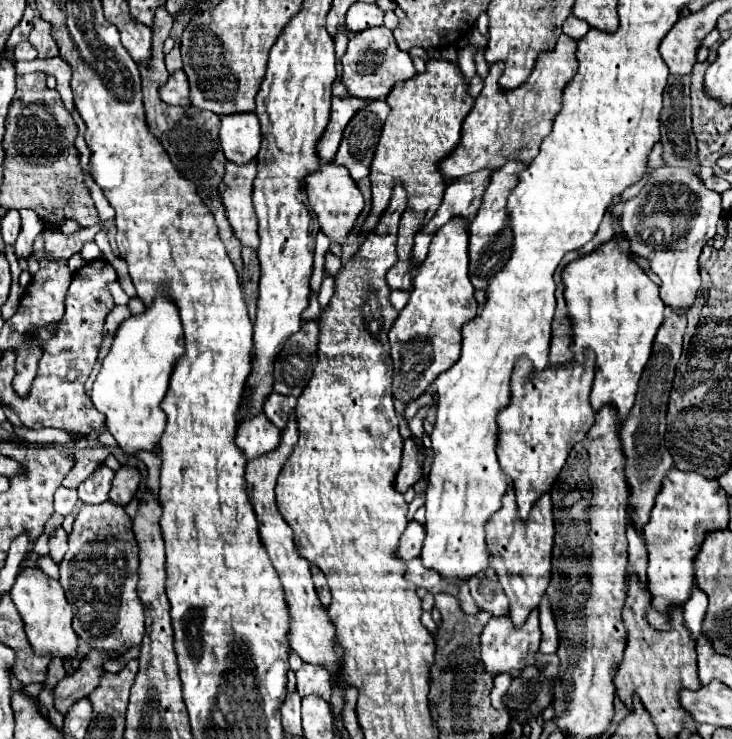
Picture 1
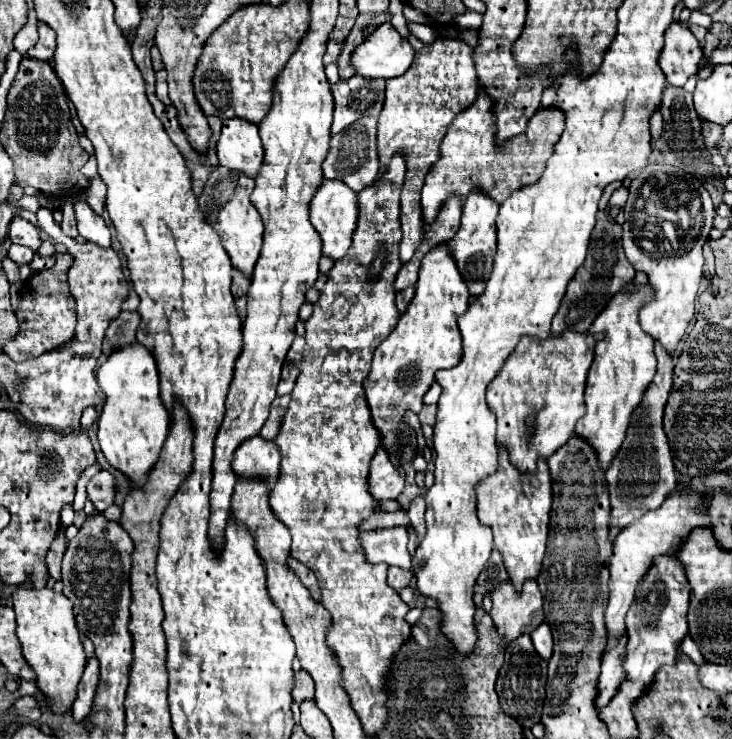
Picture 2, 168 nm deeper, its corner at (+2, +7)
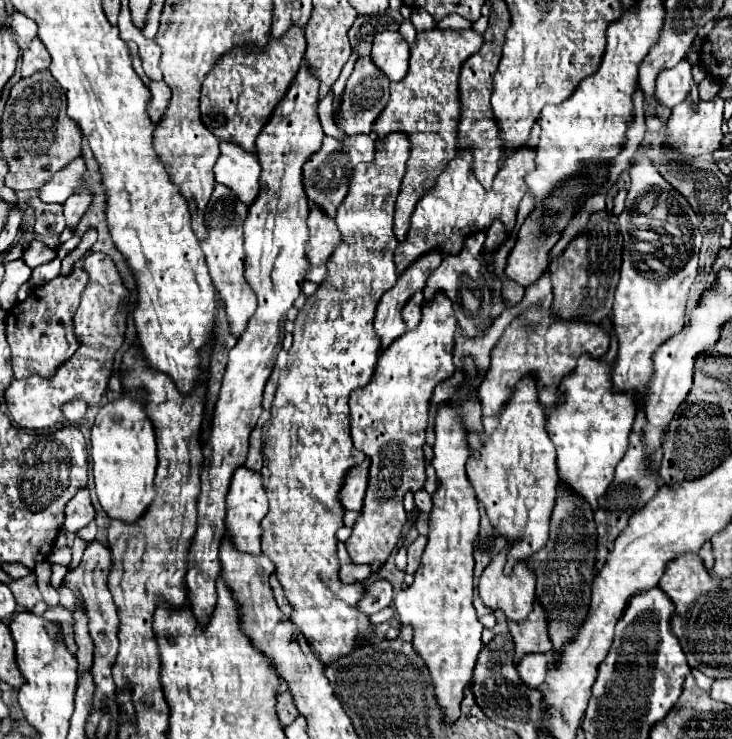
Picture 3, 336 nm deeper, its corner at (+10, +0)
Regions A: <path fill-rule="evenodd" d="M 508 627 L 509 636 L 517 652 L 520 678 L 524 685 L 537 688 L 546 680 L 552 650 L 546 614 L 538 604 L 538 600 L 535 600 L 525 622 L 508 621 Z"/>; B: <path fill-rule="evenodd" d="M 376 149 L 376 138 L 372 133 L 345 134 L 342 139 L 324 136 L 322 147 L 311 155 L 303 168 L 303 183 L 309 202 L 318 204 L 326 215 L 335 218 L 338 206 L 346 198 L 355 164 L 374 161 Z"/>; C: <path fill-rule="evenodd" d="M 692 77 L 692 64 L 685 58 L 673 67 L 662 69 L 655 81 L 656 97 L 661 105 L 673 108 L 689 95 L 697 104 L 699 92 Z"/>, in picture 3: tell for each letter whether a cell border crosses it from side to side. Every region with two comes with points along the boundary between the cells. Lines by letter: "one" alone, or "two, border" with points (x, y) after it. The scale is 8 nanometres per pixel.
A: two, border (549, 653), (527, 652), (517, 662)
B: one
C: one

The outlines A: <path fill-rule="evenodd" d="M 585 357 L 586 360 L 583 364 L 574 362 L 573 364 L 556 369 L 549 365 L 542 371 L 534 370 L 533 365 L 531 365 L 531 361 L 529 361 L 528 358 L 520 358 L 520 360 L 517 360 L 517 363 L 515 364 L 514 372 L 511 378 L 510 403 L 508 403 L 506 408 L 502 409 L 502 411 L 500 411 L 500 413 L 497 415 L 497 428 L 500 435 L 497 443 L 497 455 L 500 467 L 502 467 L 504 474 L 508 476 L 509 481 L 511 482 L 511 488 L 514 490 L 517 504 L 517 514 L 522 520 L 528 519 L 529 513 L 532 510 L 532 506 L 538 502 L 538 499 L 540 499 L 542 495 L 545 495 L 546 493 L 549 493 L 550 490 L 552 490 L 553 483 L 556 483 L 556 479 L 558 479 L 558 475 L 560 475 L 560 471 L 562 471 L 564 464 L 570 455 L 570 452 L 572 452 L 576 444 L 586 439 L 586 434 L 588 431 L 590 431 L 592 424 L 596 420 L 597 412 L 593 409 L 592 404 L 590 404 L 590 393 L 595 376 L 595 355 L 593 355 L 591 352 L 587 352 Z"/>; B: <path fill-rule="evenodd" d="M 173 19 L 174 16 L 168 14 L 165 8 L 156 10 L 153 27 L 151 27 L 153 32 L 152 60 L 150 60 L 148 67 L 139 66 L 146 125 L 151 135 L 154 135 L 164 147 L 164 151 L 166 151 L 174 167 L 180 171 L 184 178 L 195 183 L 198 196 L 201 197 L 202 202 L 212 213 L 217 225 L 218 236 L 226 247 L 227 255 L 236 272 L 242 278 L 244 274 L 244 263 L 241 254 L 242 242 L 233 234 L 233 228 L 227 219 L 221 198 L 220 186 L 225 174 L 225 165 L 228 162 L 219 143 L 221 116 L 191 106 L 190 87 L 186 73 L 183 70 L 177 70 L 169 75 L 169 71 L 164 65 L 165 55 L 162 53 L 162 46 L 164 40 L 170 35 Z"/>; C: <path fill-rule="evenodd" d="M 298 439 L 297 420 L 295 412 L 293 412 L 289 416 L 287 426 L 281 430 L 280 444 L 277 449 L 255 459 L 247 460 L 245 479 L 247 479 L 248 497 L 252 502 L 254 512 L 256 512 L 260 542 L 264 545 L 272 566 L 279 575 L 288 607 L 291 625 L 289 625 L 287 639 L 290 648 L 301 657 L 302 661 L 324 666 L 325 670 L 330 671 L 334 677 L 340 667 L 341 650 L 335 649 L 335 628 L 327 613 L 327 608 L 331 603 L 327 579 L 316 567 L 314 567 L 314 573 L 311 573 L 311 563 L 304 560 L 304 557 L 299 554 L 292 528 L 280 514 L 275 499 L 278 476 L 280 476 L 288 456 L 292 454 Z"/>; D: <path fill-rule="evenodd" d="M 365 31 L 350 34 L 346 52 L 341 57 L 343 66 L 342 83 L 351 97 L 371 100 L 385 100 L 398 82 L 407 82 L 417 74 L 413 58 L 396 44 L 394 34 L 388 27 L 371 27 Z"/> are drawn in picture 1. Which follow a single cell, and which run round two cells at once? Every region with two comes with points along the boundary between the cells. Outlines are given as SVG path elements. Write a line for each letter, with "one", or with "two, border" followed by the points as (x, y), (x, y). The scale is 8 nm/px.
A: one
B: two, border (169, 75), (159, 88), (159, 96), (169, 104), (190, 106)
C: two, border (311, 573), (315, 593), (318, 600), (326, 608)
D: one

